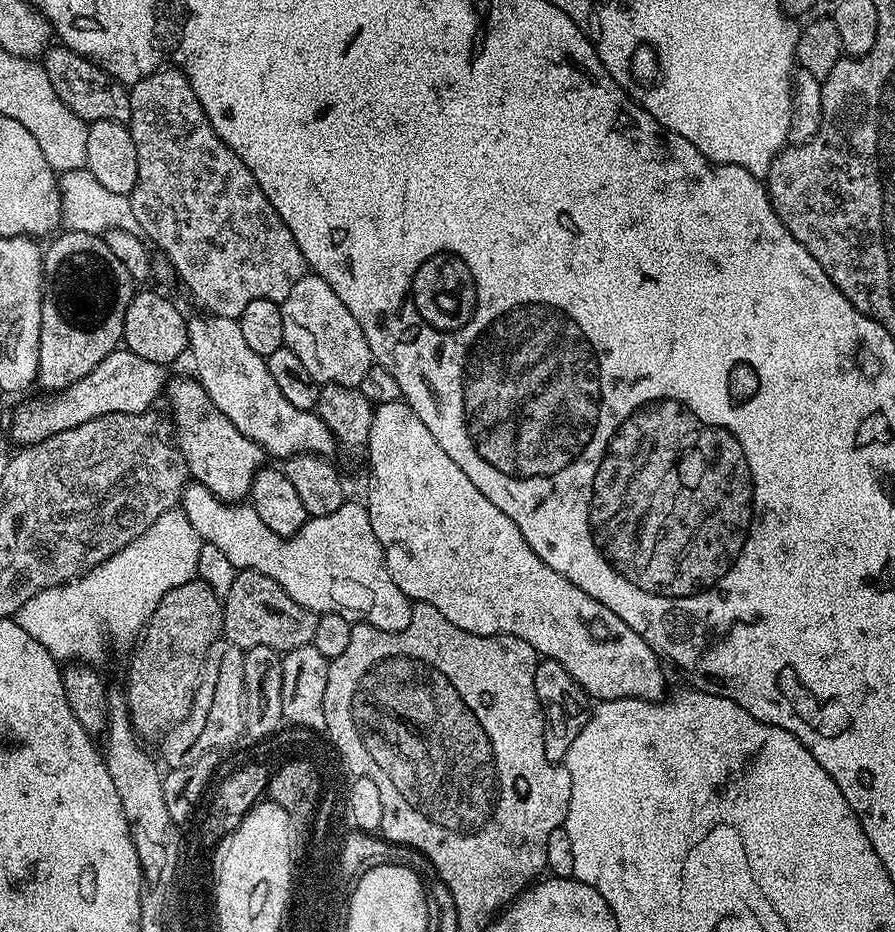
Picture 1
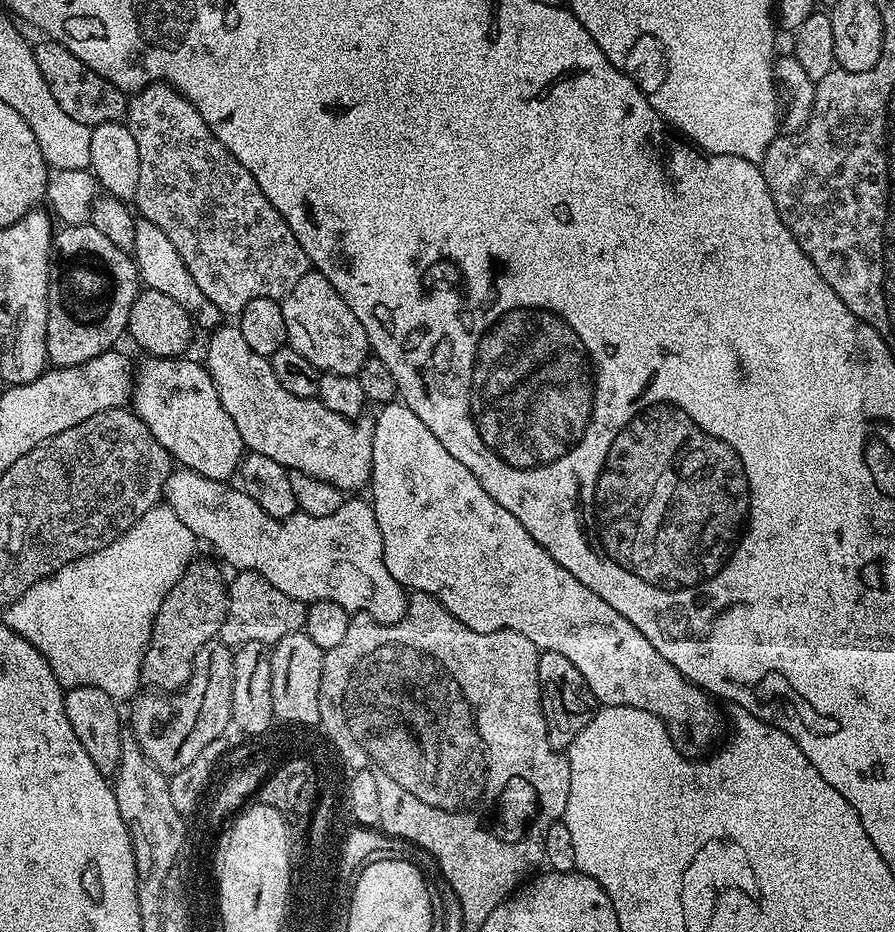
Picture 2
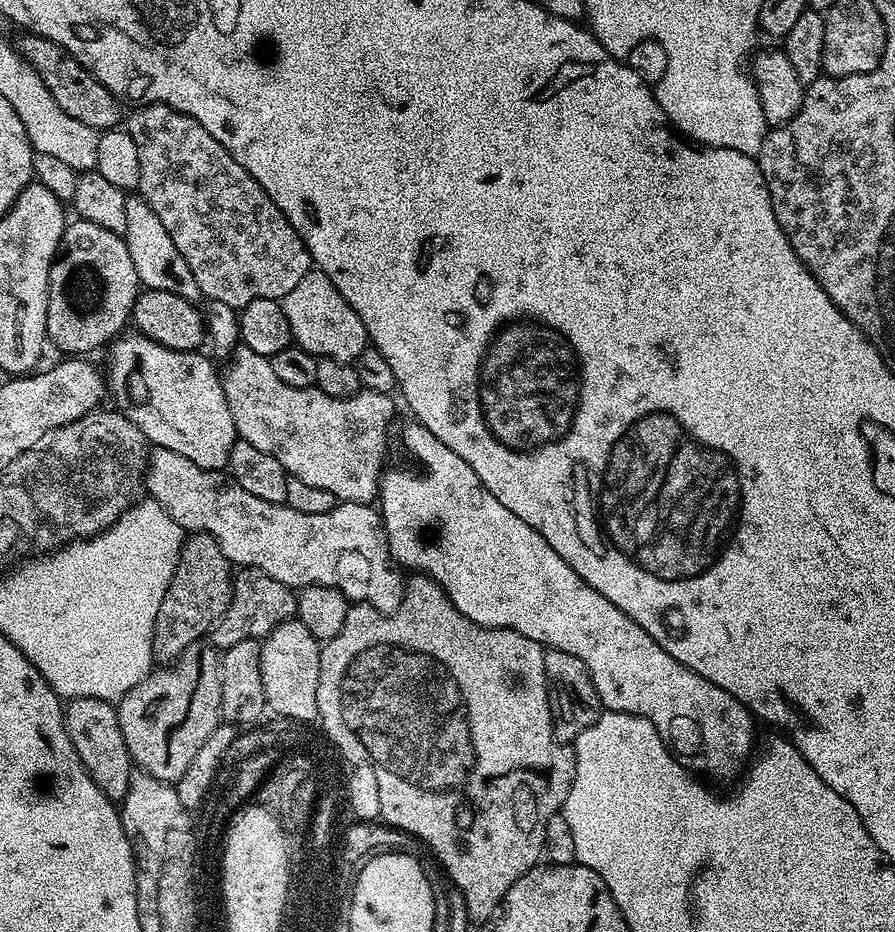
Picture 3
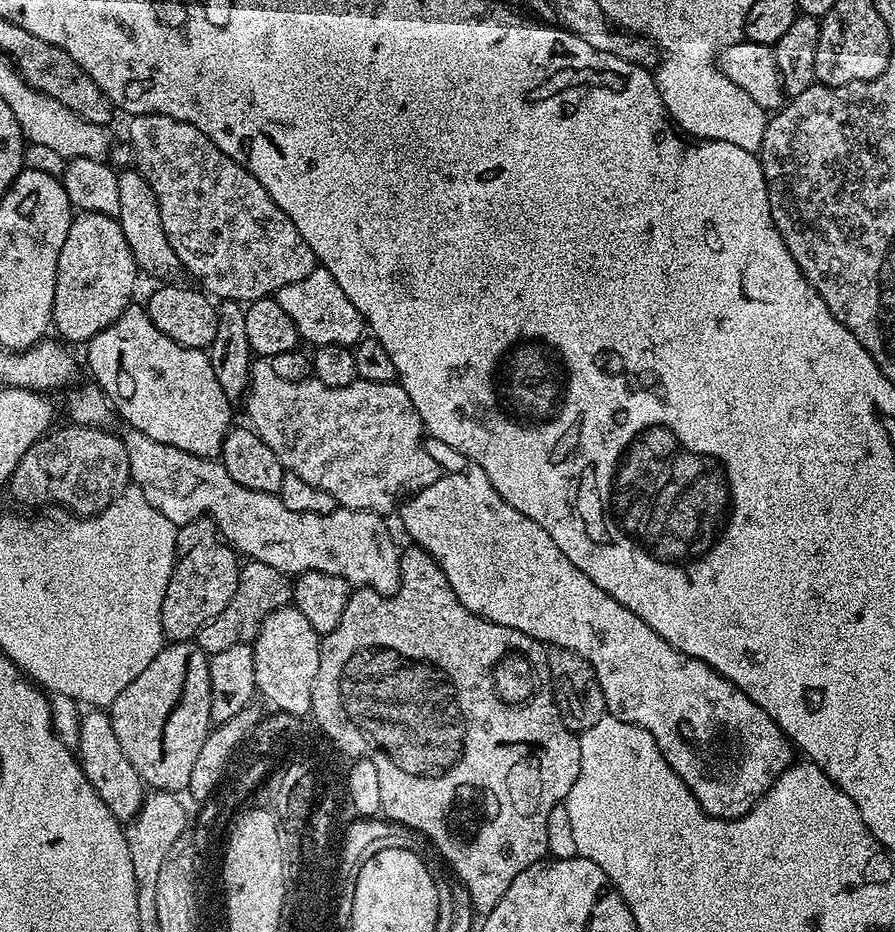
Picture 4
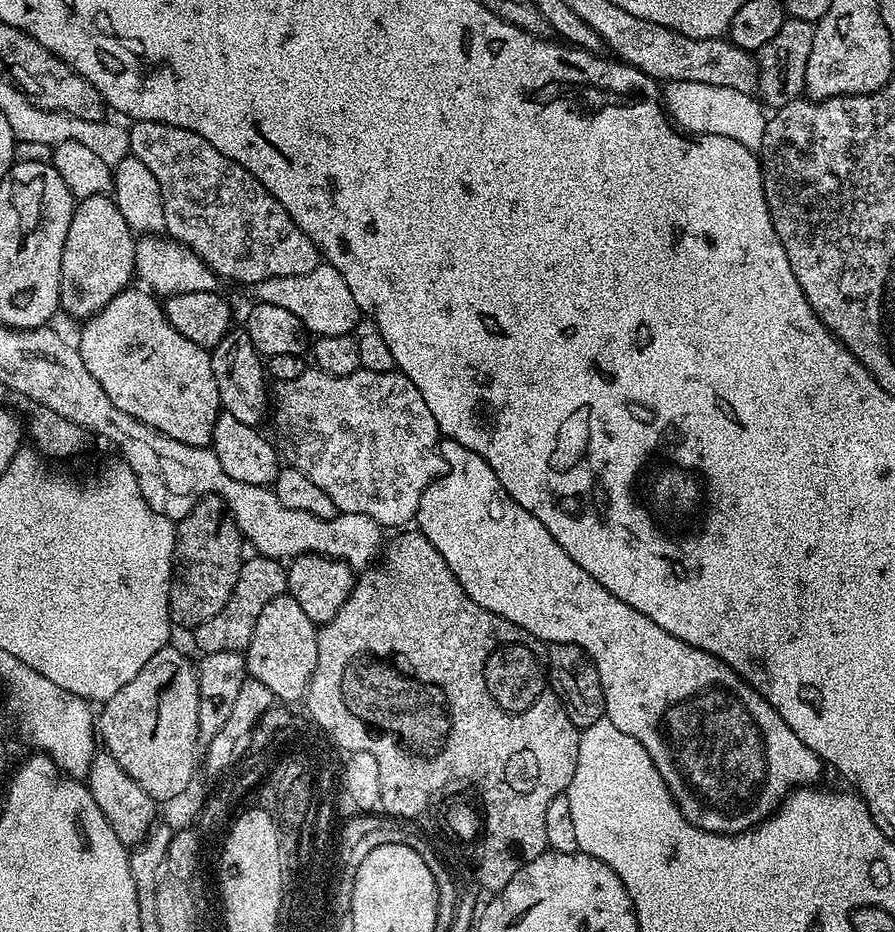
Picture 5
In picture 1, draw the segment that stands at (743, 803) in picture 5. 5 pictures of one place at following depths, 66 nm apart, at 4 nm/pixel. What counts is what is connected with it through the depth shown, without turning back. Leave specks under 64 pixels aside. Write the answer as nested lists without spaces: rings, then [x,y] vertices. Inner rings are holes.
[[[403,399],[373,407],[366,453],[367,460],[368,500],[366,499],[366,507],[370,514],[370,526],[374,526],[374,534],[384,551],[386,566],[390,570],[390,578],[394,578],[394,586],[398,586],[398,590],[402,590],[402,594],[406,594],[409,600],[432,604],[434,610],[438,610],[438,614],[442,614],[447,620],[454,622],[454,626],[458,626],[458,630],[466,630],[470,634],[479,636],[513,636],[522,638],[522,642],[530,642],[530,646],[534,646],[534,650],[541,657],[557,660],[562,666],[566,666],[566,670],[572,675],[574,682],[582,685],[593,701],[603,702],[605,700],[621,700],[622,698],[665,699],[665,665],[655,650],[633,628],[626,626],[626,622],[622,622],[622,618],[618,618],[618,614],[614,614],[614,610],[606,610],[606,606],[602,606],[602,602],[590,598],[590,594],[584,593],[583,590],[578,590],[578,586],[574,586],[574,582],[570,582],[570,578],[562,578],[562,574],[558,574],[558,570],[550,570],[550,566],[546,566],[546,562],[542,562],[542,558],[538,558],[538,554],[534,554],[534,550],[530,550],[530,542],[526,542],[526,538],[522,538],[522,530],[518,530],[518,526],[514,526],[514,522],[510,522],[510,518],[506,518],[506,514],[502,514],[502,510],[498,510],[498,506],[494,506],[494,502],[490,502],[490,498],[486,498],[486,494],[482,494],[482,490],[478,490],[478,486],[474,486],[474,482],[470,482],[470,478],[466,478],[466,473],[452,461],[450,454],[446,454],[446,450],[442,450],[442,446],[438,446],[438,442],[434,442],[434,434],[430,434],[430,430],[426,430],[422,418],[418,418],[418,414],[414,414],[414,410],[410,405],[404,403]]]

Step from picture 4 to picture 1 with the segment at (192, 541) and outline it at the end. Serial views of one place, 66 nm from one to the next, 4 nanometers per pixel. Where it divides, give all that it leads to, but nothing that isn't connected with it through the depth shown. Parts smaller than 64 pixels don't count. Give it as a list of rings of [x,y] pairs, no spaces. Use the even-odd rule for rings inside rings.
[[[201,578],[170,590],[170,594],[166,594],[166,598],[158,603],[139,645],[133,649],[135,652],[128,668],[128,684],[124,686],[131,722],[141,739],[159,741],[188,716],[201,682],[201,674],[204,673],[206,651],[221,637],[223,627],[224,605],[221,597]]]

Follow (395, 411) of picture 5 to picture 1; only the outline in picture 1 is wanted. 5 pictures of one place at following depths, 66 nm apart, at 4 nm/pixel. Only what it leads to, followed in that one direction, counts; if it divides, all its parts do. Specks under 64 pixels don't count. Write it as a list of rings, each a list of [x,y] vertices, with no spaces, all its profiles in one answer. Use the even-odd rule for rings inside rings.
[[[212,313],[199,315],[187,319],[188,352],[196,368],[194,374],[214,406],[230,418],[238,432],[278,460],[298,453],[314,453],[325,458],[333,455],[338,445],[329,427],[315,411],[300,410],[283,397],[270,375],[267,359],[247,345],[239,321]]]

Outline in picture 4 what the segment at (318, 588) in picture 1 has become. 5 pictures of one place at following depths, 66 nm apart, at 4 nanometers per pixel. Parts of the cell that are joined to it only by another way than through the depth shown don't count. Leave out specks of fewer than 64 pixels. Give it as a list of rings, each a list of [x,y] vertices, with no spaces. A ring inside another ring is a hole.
[[[128,428],[125,433],[122,439],[130,462],[131,483],[158,514],[166,514],[173,524],[189,524],[201,518],[213,520],[241,557],[266,562],[266,566],[286,574],[334,574],[349,586],[371,586],[384,596],[393,596],[400,588],[402,552],[396,549],[385,517],[339,506],[330,514],[286,510],[279,495],[238,486],[219,459],[186,454],[186,450],[166,446],[166,442],[154,442],[136,428]]]

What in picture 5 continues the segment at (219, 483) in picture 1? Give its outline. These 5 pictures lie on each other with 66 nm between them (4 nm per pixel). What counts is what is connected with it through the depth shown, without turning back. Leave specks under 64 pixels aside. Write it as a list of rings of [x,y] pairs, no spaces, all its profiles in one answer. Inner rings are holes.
[[[140,286],[125,288],[110,298],[102,310],[83,321],[81,328],[84,329],[80,332],[78,347],[82,362],[86,362],[86,370],[94,374],[98,386],[106,390],[110,402],[114,402],[118,410],[126,410],[130,418],[138,418],[138,422],[178,442],[186,442],[186,446],[207,448],[211,445],[214,422],[220,417],[222,409],[211,369],[209,349],[182,338],[182,334],[170,326],[163,303],[151,291]]]

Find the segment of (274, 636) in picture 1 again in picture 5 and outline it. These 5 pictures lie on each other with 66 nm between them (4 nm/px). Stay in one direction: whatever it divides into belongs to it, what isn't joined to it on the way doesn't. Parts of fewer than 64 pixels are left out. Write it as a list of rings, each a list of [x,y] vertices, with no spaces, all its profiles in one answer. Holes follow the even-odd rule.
[[[252,554],[245,559],[244,565],[240,567],[238,582],[234,582],[234,590],[230,594],[230,602],[214,614],[206,622],[197,624],[194,629],[196,644],[201,653],[205,652],[239,652],[247,649],[250,638],[254,634],[254,625],[261,617],[262,610],[272,598],[288,591],[288,570],[281,561]]]

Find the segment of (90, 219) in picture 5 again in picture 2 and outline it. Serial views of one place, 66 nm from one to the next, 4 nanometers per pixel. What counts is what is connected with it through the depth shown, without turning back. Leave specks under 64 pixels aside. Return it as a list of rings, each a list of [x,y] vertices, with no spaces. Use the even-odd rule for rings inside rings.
[[[92,223],[86,224],[70,224],[59,229],[61,232],[54,236],[54,255],[50,260],[48,269],[48,317],[46,318],[46,350],[48,351],[49,361],[57,368],[69,368],[70,366],[78,366],[82,362],[90,362],[90,358],[98,358],[104,352],[113,351],[117,347],[116,344],[128,331],[128,319],[130,318],[130,306],[134,306],[136,296],[142,290],[140,276],[136,271],[136,263],[129,253],[122,251],[118,246],[114,246],[114,242],[110,242],[110,238],[106,238],[106,234],[102,234],[102,230],[98,230]]]

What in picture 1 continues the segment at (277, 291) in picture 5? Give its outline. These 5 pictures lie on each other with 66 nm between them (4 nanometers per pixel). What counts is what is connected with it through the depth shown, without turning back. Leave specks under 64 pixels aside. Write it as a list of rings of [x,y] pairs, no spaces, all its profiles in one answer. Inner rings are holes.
[[[306,274],[296,283],[294,290],[290,290],[280,309],[285,345],[298,354],[298,359],[321,386],[337,384],[359,388],[362,378],[366,378],[366,370],[370,370],[374,363],[372,351],[366,342],[366,334],[362,334],[362,326],[358,326],[354,314],[346,310],[328,283],[320,276]]]

